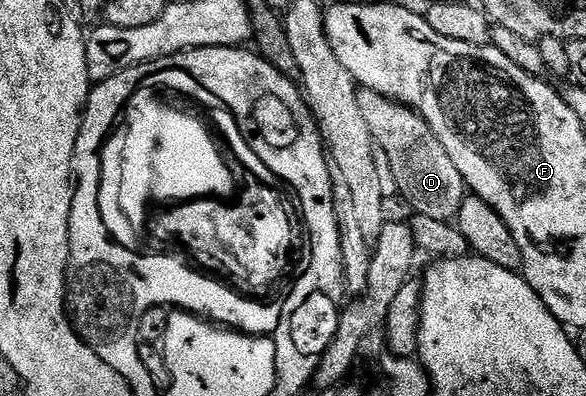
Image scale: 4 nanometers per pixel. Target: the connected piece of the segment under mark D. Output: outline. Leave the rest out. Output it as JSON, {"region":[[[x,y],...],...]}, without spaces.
{"region":[[[361,90],[358,105],[362,105],[362,117],[370,125],[373,144],[381,147],[390,160],[399,198],[404,198],[415,214],[434,217],[434,221],[455,220],[466,194],[464,178],[427,121],[411,107],[373,91]]]}

